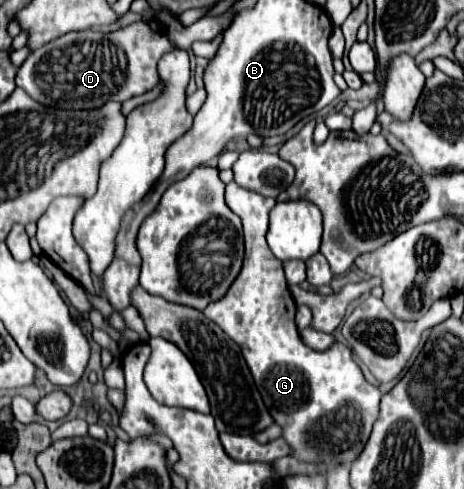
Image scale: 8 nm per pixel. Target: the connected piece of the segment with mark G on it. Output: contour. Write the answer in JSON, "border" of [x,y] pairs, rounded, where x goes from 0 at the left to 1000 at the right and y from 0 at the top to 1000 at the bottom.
{"border":[[[511,374],[489,378],[485,411],[524,452],[528,530],[494,599],[450,624],[450,632],[438,632],[442,648],[463,652],[524,714],[545,779],[580,845],[588,845],[588,861],[610,873],[610,898],[627,914],[627,930],[653,947],[705,959],[713,939],[718,951],[752,955],[782,922],[800,873],[817,853],[821,800],[787,779],[748,706],[722,697],[692,722],[649,697],[636,658],[640,624],[614,575],[610,542],[588,526],[571,493],[580,431],[597,411],[524,387]]]}

